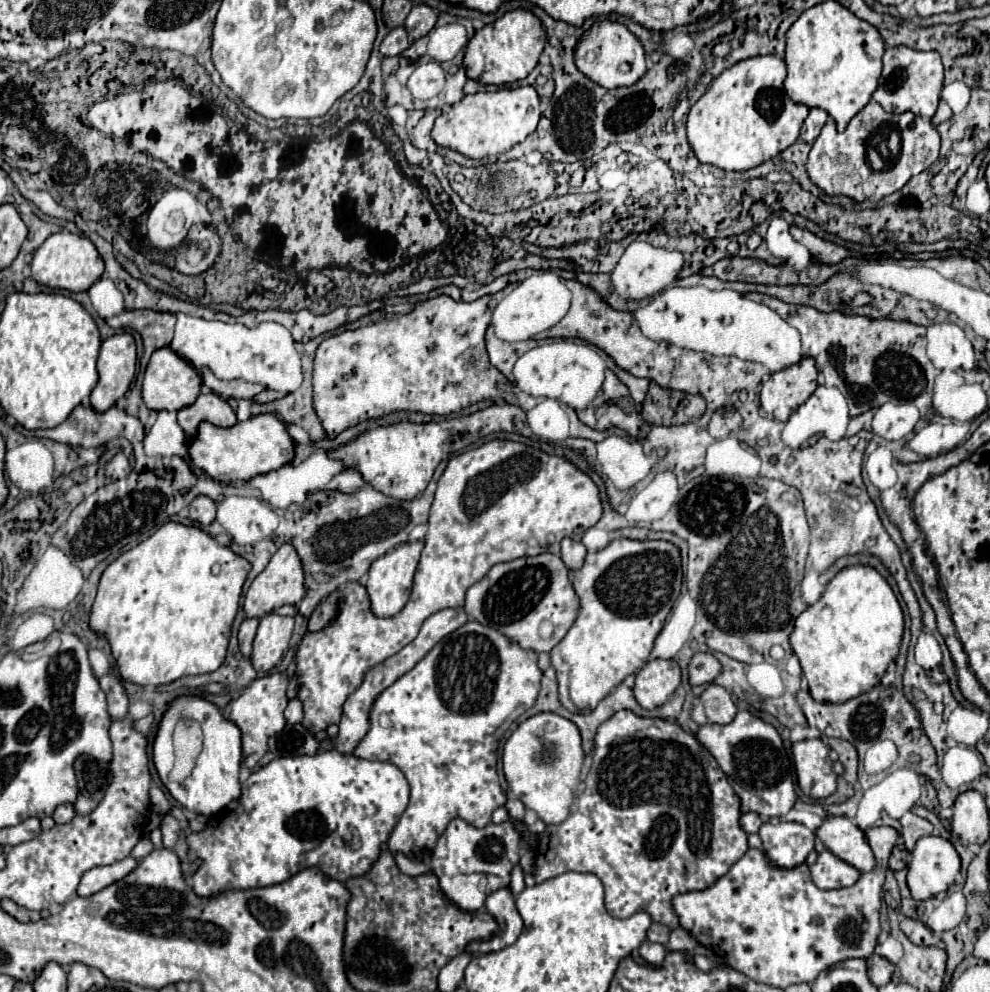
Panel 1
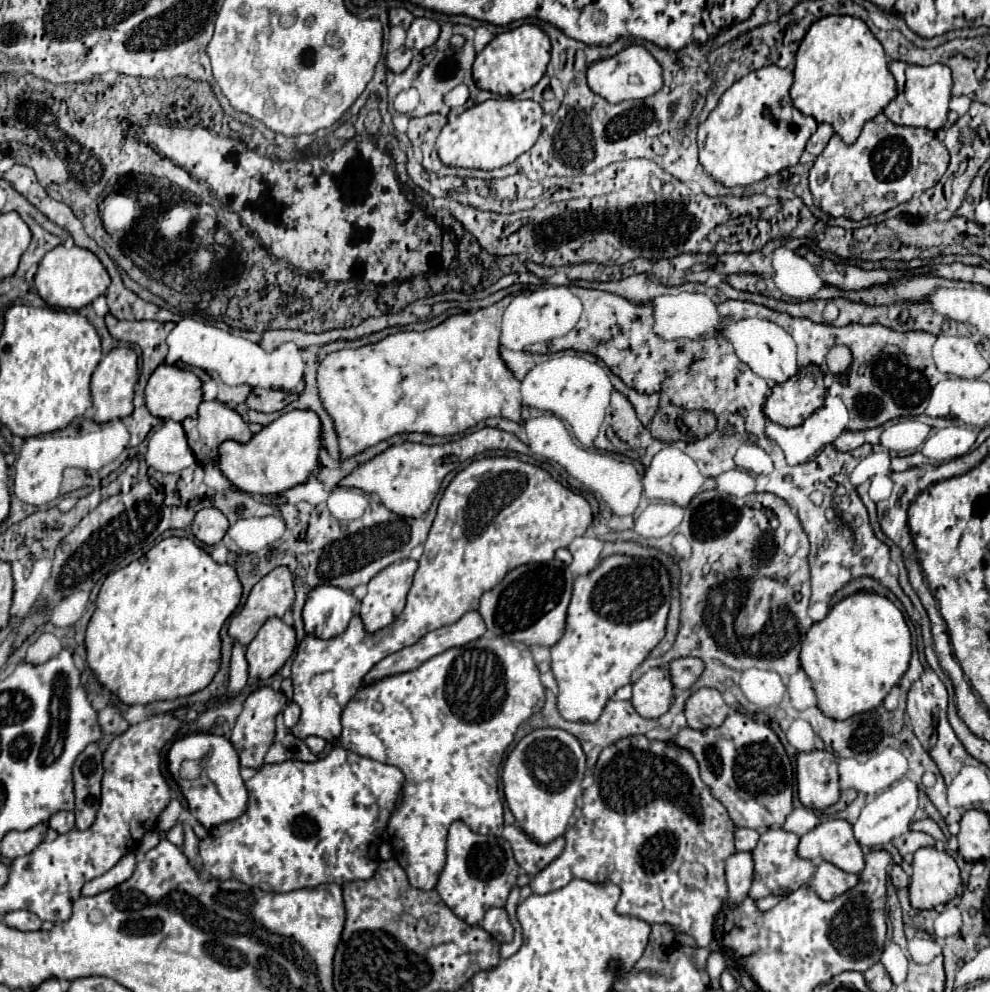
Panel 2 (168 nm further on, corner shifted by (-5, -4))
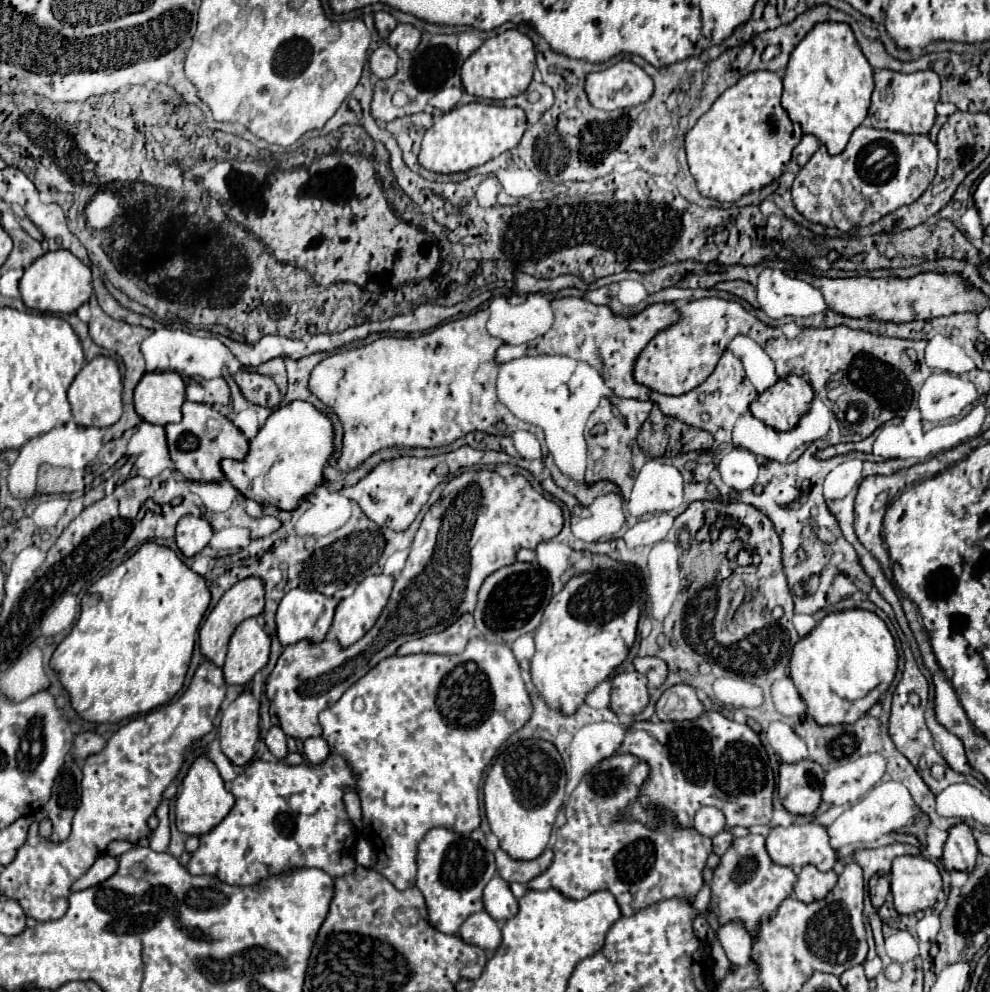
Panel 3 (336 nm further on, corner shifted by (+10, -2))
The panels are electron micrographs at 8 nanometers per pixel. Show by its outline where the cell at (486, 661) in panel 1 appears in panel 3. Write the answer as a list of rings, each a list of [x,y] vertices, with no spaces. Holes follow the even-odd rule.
[[[472,637],[466,645],[466,649],[458,655],[392,655],[384,661],[380,661],[374,669],[370,669],[358,683],[354,683],[338,703],[324,709],[320,713],[320,727],[322,727],[322,739],[328,743],[330,753],[344,757],[344,761],[350,765],[356,779],[356,789],[362,801],[362,821],[364,821],[364,835],[368,843],[374,847],[378,855],[376,871],[380,871],[396,889],[408,889],[414,885],[416,877],[416,845],[418,841],[432,829],[432,827],[448,827],[456,833],[468,833],[480,827],[480,803],[478,803],[478,787],[484,775],[484,769],[494,759],[496,751],[510,739],[512,733],[516,733],[524,723],[528,723],[532,715],[532,703],[524,689],[524,681],[520,677],[520,665],[514,659],[508,645],[502,643],[490,643],[482,637]]]

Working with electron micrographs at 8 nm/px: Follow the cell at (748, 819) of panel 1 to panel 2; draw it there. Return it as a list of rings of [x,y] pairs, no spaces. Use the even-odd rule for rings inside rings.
[[[737,829],[735,831],[735,847],[737,851],[751,851],[759,841],[759,833],[755,829]]]

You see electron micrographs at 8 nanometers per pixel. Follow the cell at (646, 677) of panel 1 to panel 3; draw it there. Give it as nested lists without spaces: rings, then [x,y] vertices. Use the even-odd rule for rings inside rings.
[[[636,671],[618,673],[612,679],[612,695],[610,695],[610,709],[616,715],[634,717],[648,705],[648,679]]]

